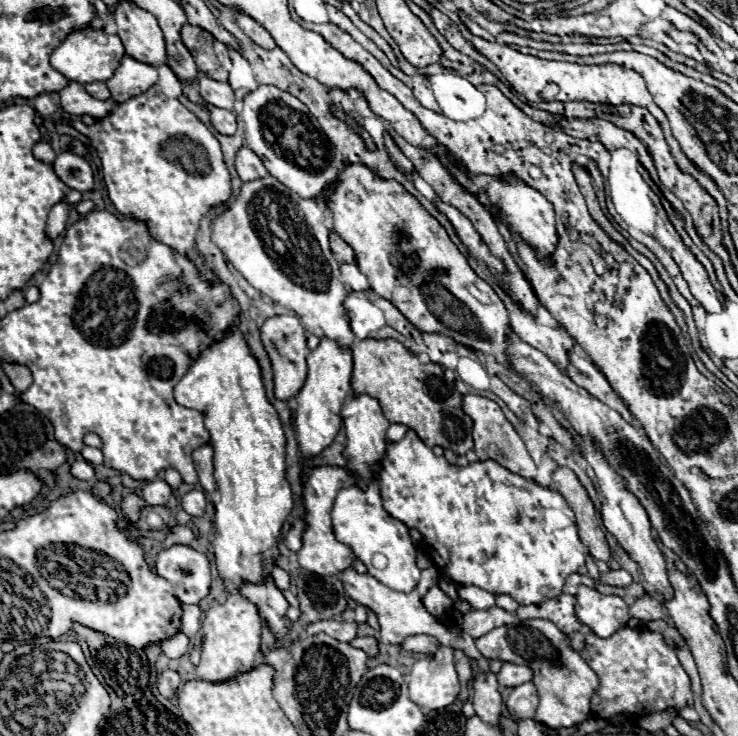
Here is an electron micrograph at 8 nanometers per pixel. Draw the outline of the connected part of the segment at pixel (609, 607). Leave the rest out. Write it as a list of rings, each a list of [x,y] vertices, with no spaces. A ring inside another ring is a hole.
[[[578,586],[576,600],[578,620],[590,626],[590,630],[600,638],[612,636],[630,620],[628,604],[620,596],[606,596],[596,588]]]

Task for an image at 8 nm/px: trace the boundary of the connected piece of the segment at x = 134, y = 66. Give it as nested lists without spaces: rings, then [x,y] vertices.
[[[124,56],[114,76],[106,82],[108,90],[112,92],[112,98],[122,104],[124,100],[130,100],[132,96],[138,96],[146,92],[150,86],[158,82],[156,66],[144,64],[134,60],[132,56]]]

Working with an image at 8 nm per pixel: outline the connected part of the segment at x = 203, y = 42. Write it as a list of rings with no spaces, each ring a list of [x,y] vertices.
[[[186,24],[182,28],[182,40],[190,54],[194,56],[198,68],[220,82],[228,82],[228,68],[230,68],[230,56],[228,48],[218,42],[210,32]]]

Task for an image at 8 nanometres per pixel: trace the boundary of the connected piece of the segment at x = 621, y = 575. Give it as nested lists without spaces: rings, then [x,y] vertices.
[[[608,570],[604,574],[600,574],[600,582],[604,584],[610,584],[610,586],[620,586],[620,588],[626,588],[630,582],[632,582],[632,576],[626,572],[626,570]]]

